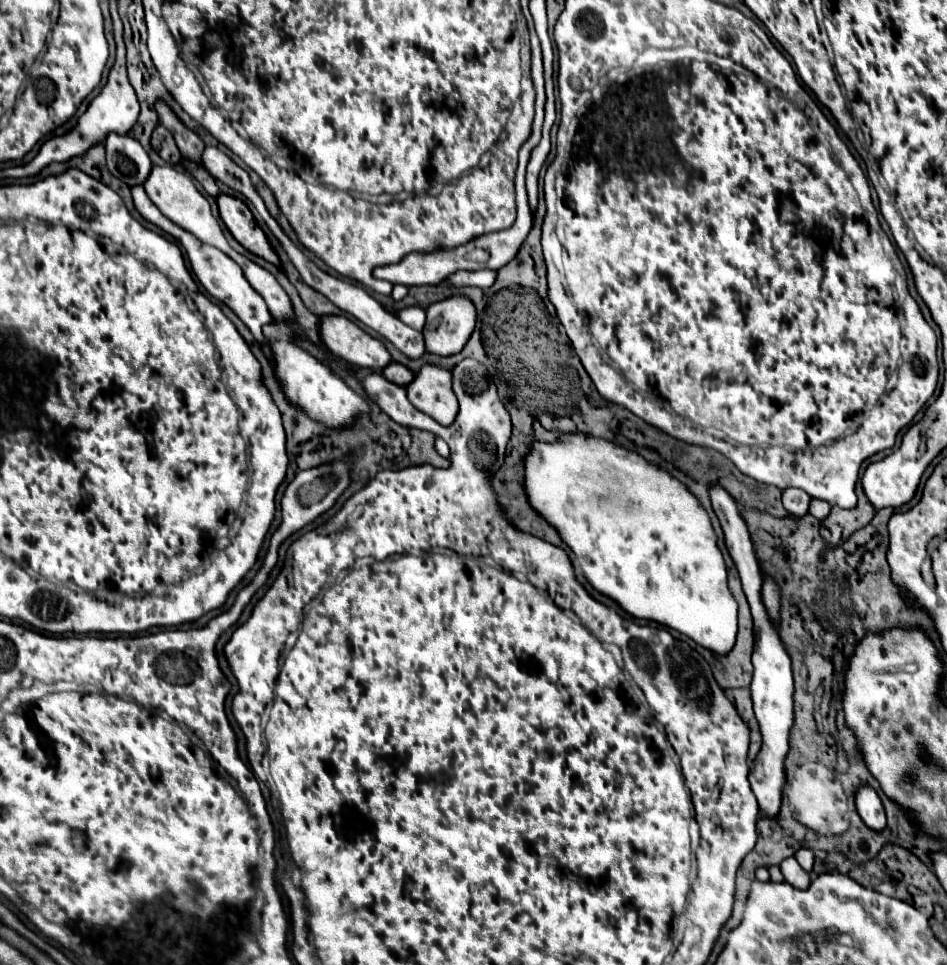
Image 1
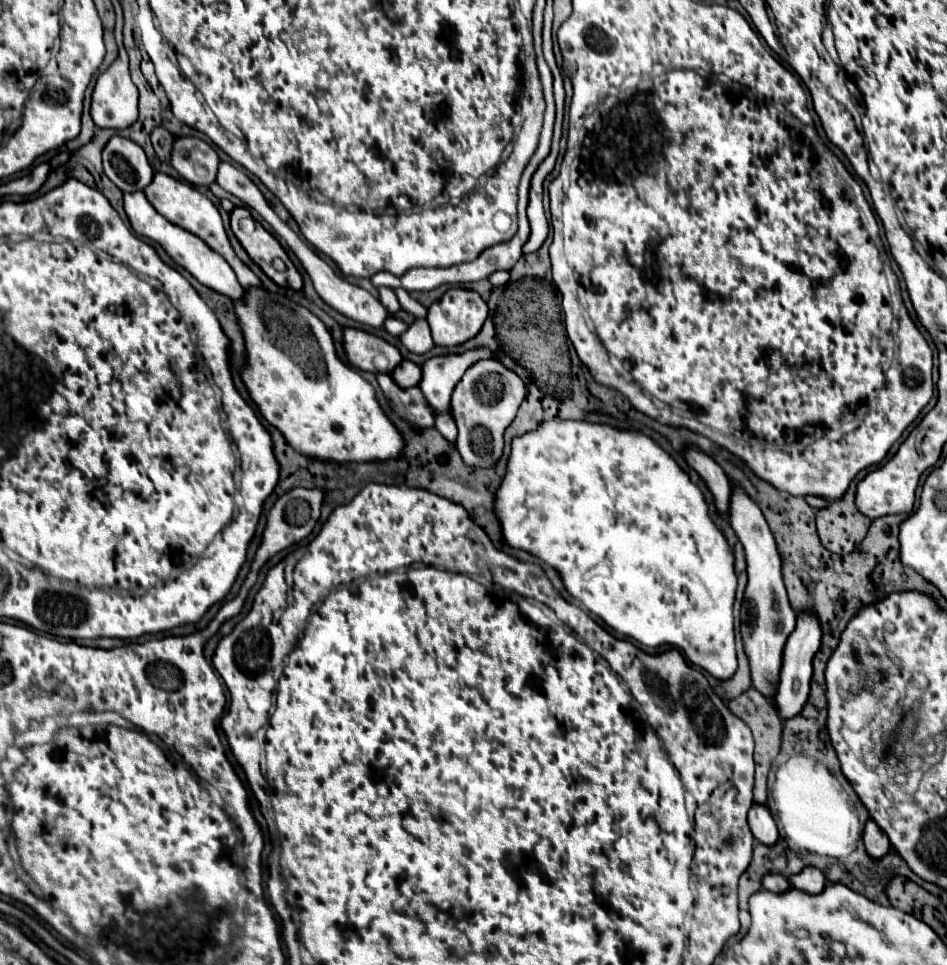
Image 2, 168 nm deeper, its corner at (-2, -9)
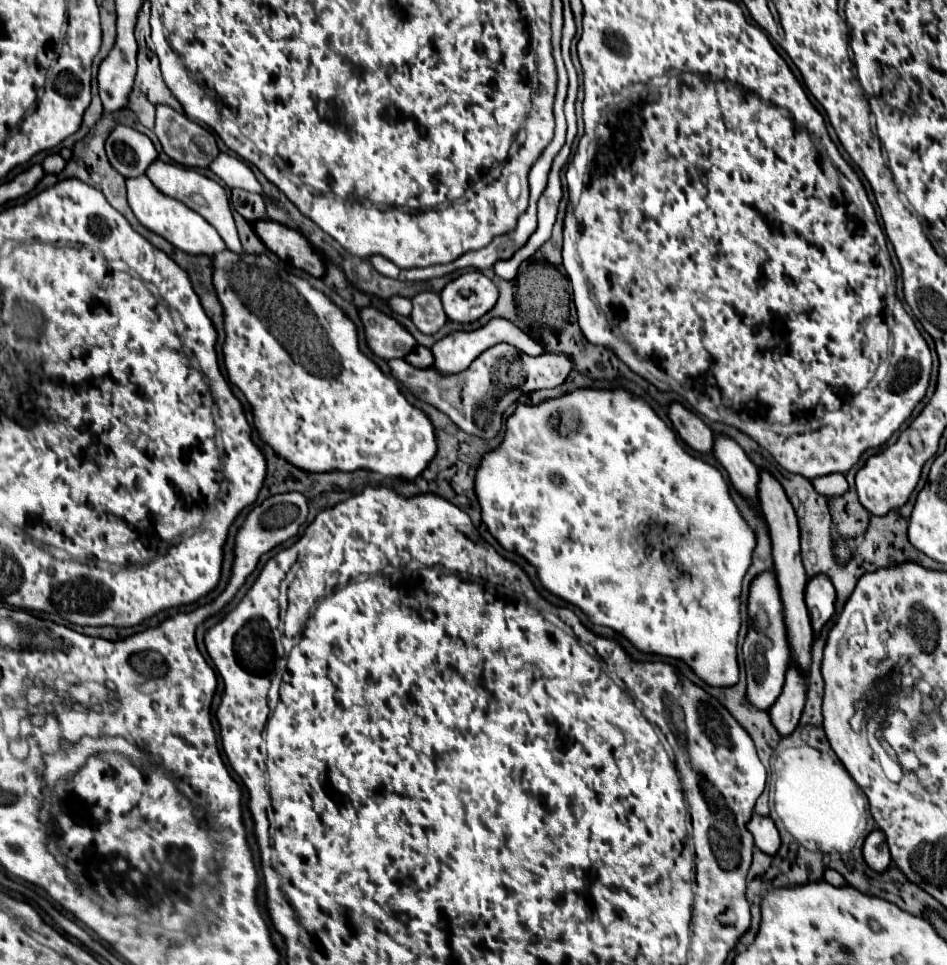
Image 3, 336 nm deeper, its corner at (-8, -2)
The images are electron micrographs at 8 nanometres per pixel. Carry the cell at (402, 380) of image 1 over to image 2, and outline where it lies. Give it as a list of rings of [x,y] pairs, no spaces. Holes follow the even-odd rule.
[[[404,360],[402,364],[396,366],[396,370],[392,372],[392,378],[398,382],[398,386],[402,388],[410,388],[410,386],[416,386],[422,378],[422,370],[418,364],[410,362],[410,360]]]

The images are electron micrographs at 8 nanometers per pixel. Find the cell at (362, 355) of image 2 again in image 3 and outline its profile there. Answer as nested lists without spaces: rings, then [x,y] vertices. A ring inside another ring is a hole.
[[[372,307],[360,311],[360,321],[364,325],[366,345],[380,359],[404,359],[416,347],[414,337],[402,325]]]

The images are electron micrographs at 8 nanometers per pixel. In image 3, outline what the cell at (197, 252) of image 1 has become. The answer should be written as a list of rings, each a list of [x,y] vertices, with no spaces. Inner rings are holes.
[[[146,175],[126,179],[126,187],[128,187],[128,205],[130,205],[132,213],[136,215],[136,219],[146,229],[150,229],[150,231],[158,233],[160,237],[164,237],[176,249],[180,249],[188,255],[208,255],[210,259],[216,255],[216,251],[224,251],[226,243],[216,233],[216,229],[206,219],[202,219],[202,215],[188,209],[180,201],[170,199],[170,197],[162,195],[160,191],[156,191],[156,187],[150,183],[150,179]]]

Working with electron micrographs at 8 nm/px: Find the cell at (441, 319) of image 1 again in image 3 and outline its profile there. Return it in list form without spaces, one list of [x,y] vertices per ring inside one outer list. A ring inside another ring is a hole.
[[[470,271],[450,281],[442,293],[444,313],[454,323],[472,323],[486,315],[498,299],[496,285],[480,271]]]

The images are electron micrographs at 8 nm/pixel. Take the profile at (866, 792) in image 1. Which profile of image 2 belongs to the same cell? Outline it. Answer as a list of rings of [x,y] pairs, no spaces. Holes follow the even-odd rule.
[[[868,820],[864,828],[864,846],[868,856],[872,858],[884,858],[890,852],[890,842],[886,834],[872,820]]]

